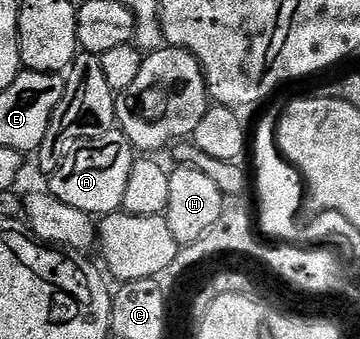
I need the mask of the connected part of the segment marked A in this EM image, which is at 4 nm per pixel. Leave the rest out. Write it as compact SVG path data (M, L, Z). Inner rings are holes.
M113 129L97 139L84 139L65 155L60 167L51 172L50 194L74 209L82 209L87 215L103 217L122 208L122 196L126 193L126 180L134 158L134 148L124 132Z

